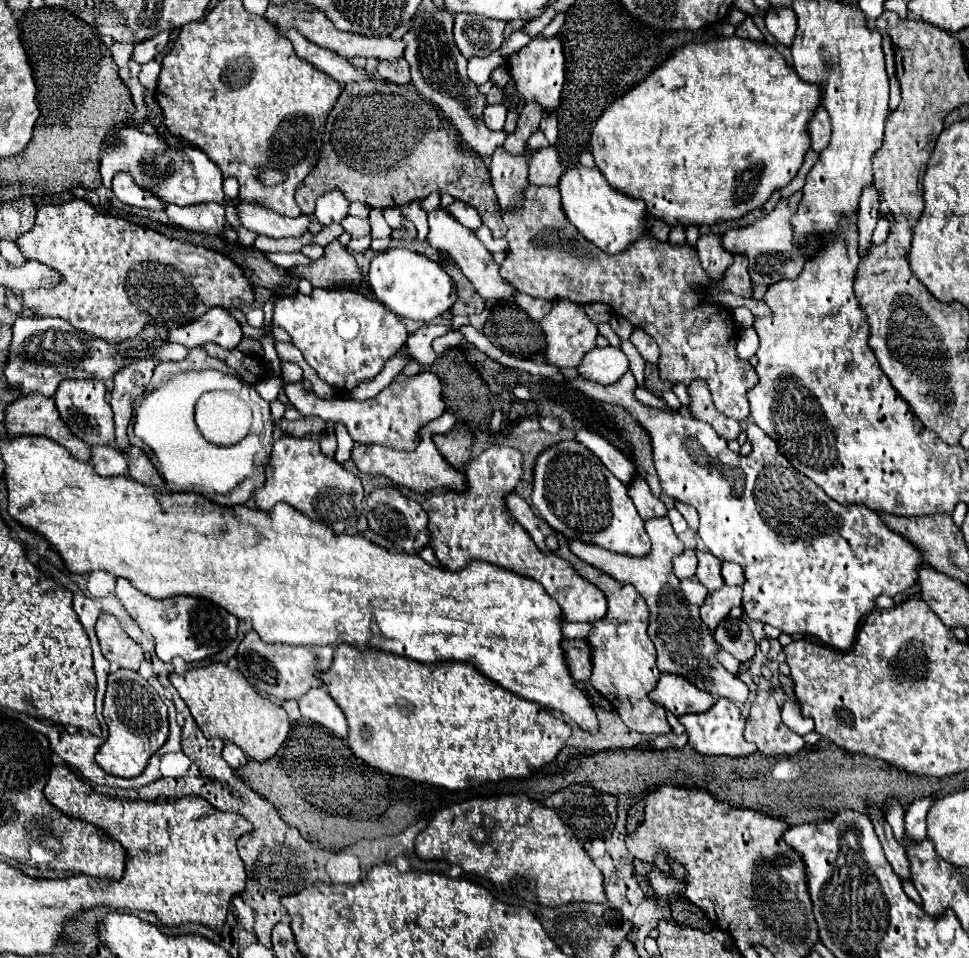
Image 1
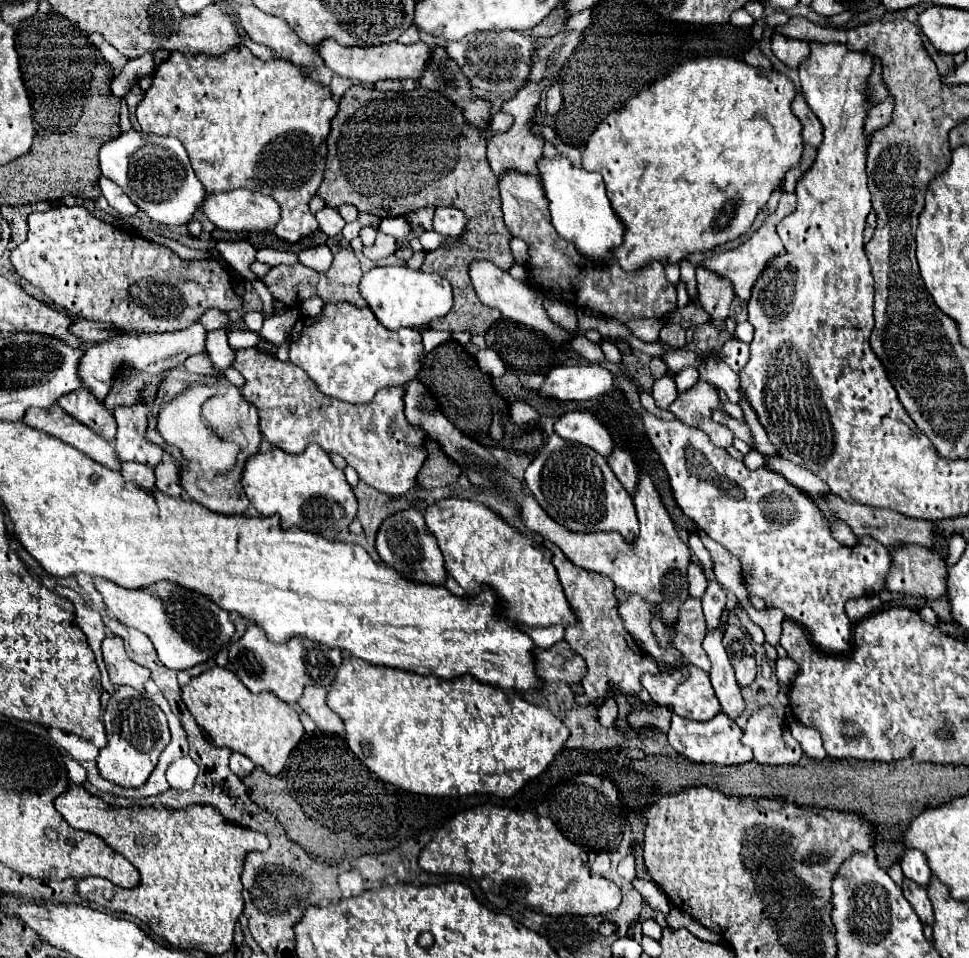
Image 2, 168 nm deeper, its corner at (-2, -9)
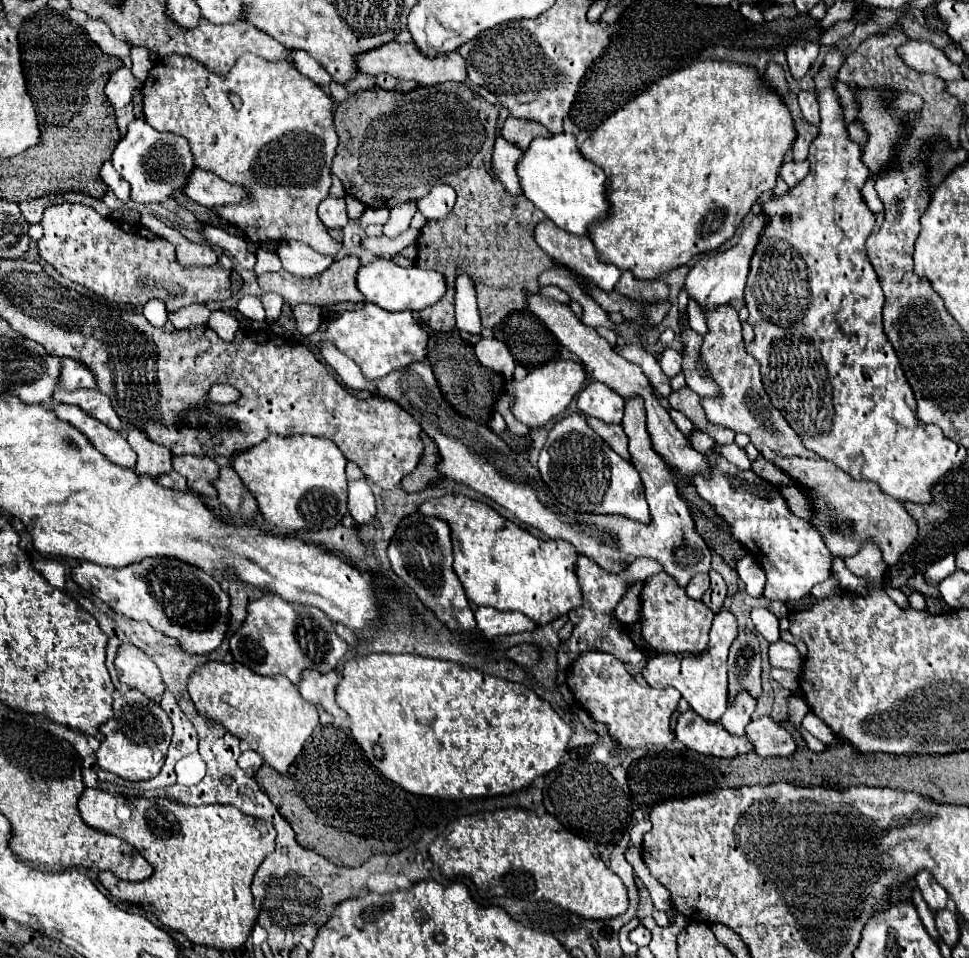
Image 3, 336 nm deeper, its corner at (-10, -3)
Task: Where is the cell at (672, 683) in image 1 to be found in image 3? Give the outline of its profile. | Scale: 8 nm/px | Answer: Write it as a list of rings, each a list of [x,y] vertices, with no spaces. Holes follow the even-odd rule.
[[[721,608],[713,618],[713,626],[709,632],[709,646],[705,652],[655,654],[651,662],[645,664],[641,674],[653,688],[667,688],[667,686],[677,688],[699,716],[711,722],[719,722],[727,704],[727,650],[735,638],[737,638],[737,618],[733,616],[731,610]]]

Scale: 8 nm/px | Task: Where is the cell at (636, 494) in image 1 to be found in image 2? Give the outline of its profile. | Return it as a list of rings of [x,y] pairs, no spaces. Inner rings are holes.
[[[613,446],[613,452],[607,456],[607,462],[609,462],[611,470],[615,472],[615,476],[619,478],[619,482],[625,486],[625,490],[629,494],[635,494],[637,470],[635,470],[633,458],[627,454],[627,450],[621,446]]]

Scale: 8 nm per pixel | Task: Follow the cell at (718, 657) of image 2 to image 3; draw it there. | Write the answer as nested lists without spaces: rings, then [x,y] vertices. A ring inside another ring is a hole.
[[[739,690],[739,694],[727,702],[727,712],[721,716],[719,722],[731,734],[745,734],[745,726],[751,722],[755,704],[757,700],[751,698],[747,690]]]

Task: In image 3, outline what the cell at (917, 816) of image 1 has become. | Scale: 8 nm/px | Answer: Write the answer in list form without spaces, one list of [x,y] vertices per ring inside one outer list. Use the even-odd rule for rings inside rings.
[[[919,870],[919,874],[915,876],[915,882],[917,882],[925,902],[929,904],[931,912],[947,908],[949,894],[947,894],[947,890],[943,890],[943,886],[939,886],[939,882],[935,882],[935,878],[931,878],[931,872]]]

